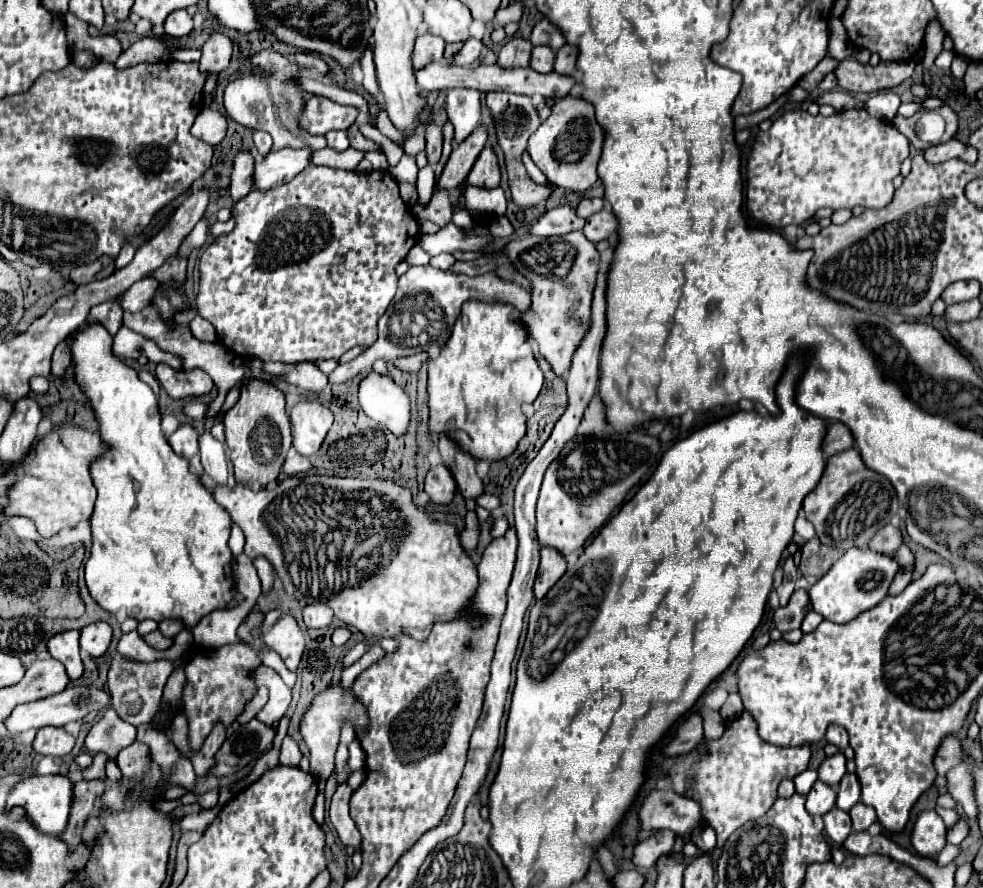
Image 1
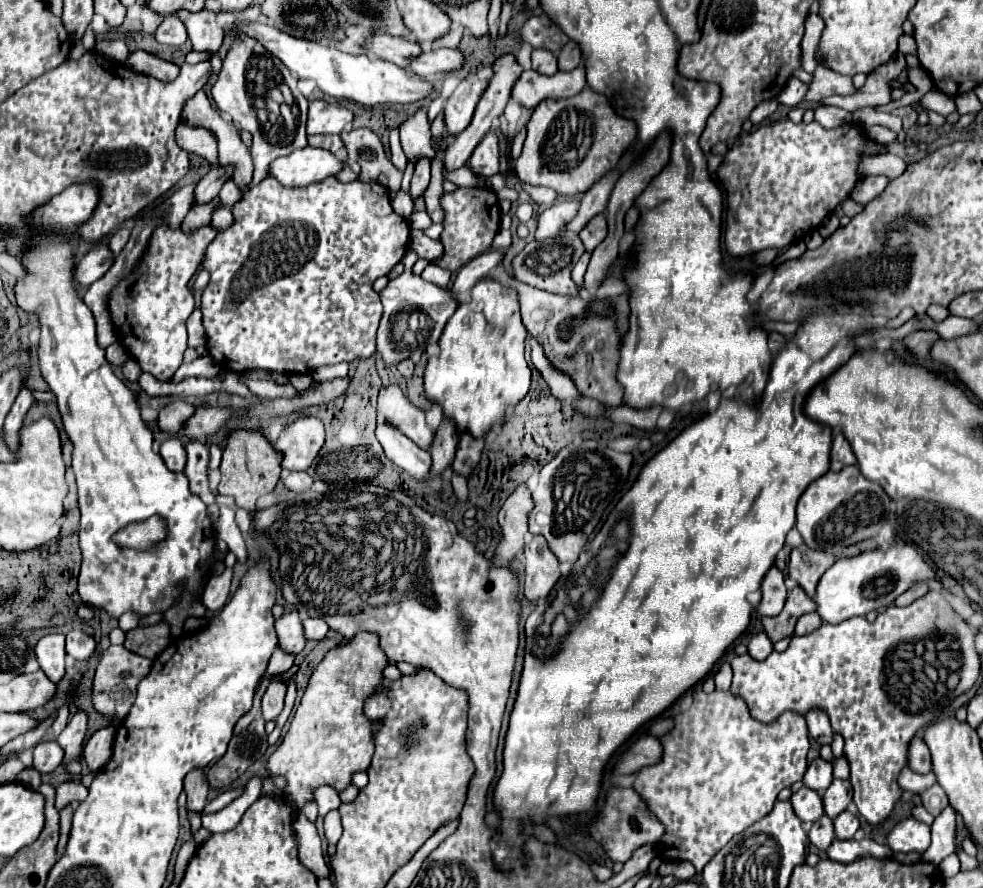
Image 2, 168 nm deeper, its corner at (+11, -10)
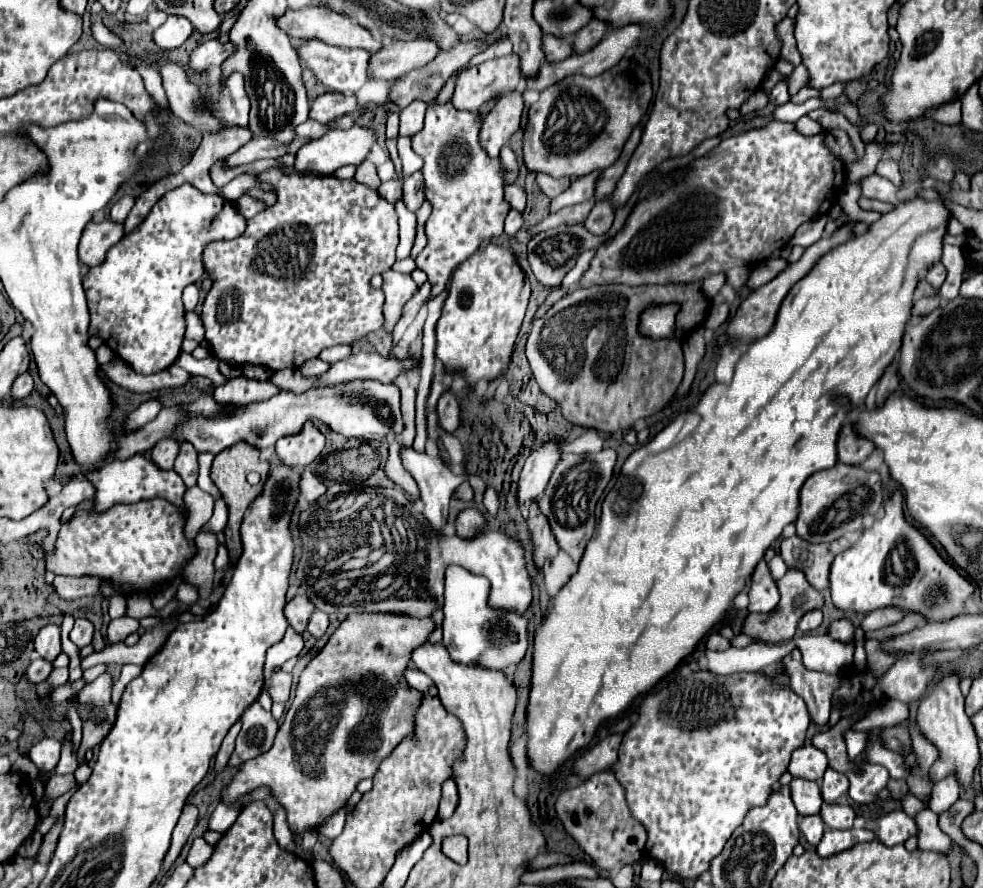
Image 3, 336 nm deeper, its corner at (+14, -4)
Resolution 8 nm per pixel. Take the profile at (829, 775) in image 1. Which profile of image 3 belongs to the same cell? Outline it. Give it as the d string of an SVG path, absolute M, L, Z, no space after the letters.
M805 743L797 751L793 751L791 763L789 763L789 773L799 779L809 779L809 781L819 781L827 769L827 755L813 747L811 743Z

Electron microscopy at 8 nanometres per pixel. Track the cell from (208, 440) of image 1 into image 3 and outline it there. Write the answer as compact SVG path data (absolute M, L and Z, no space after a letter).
M189 441L181 443L181 451L175 463L175 471L183 479L185 487L195 487L197 485L197 451Z

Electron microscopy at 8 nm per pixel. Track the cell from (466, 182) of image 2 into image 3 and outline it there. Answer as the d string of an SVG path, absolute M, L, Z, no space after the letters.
M421 101L409 103L405 109L401 109L401 123L399 123L399 137L413 137L423 127L427 105Z

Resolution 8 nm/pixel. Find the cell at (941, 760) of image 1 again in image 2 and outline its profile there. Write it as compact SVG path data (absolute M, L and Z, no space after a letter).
M914 737L908 745L908 767L912 767L912 771L918 771L918 773L930 773L932 771L930 751L920 737Z

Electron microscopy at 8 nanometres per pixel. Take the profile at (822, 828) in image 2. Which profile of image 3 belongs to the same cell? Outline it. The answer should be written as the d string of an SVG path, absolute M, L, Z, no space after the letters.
M811 815L811 817L803 817L801 821L801 833L805 835L805 839L811 843L811 845L817 845L823 837L823 831L825 831L825 823L819 815Z

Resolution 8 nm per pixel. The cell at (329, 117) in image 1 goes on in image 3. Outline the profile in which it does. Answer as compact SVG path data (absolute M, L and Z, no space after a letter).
M323 93L315 99L309 111L309 119L315 119L323 125L357 111L355 95L341 95L341 93Z

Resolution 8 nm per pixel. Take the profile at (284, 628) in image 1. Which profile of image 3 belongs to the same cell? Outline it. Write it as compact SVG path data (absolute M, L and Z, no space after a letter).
M297 595L293 597L287 605L285 605L285 617L289 621L289 625L297 631L297 633L303 633L305 627L307 627L307 621L309 621L309 615L315 611L313 603L305 597L305 595Z

